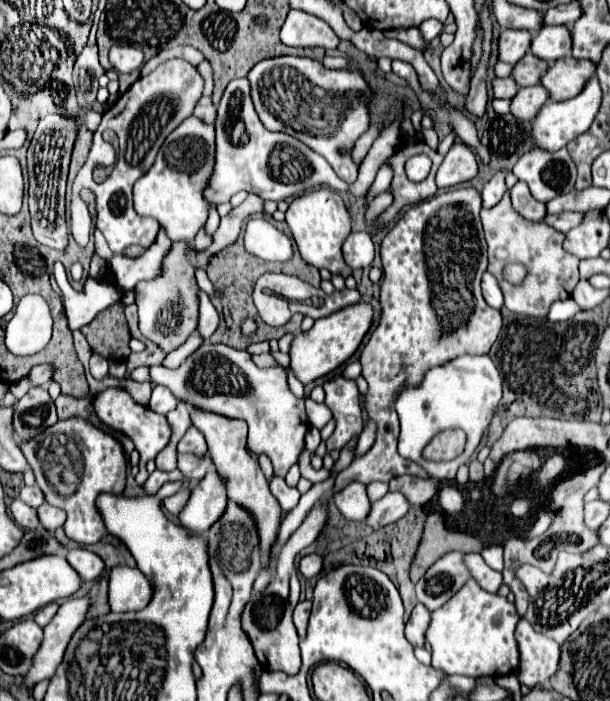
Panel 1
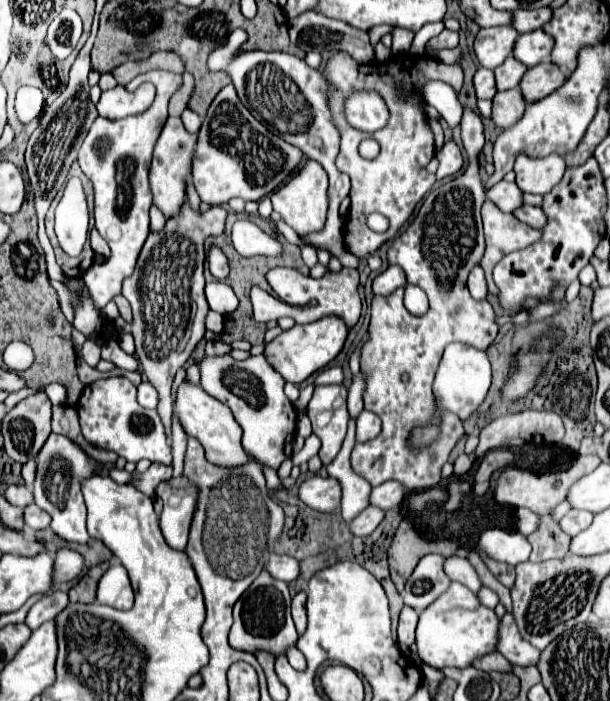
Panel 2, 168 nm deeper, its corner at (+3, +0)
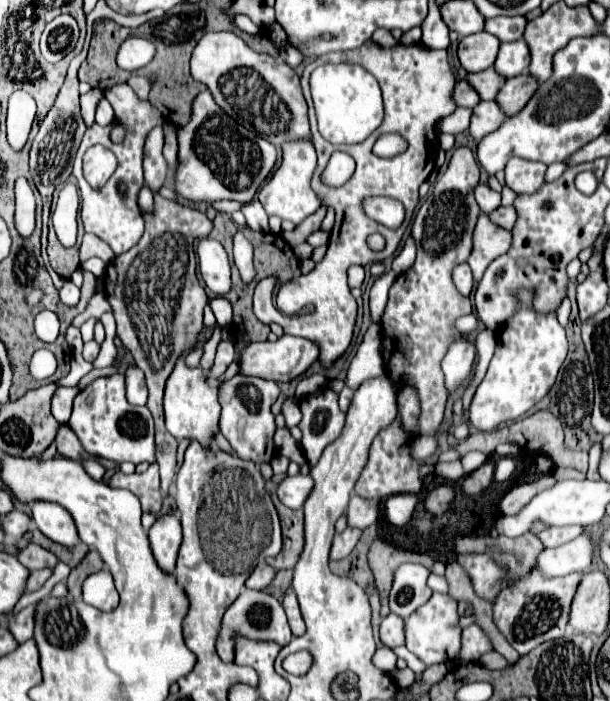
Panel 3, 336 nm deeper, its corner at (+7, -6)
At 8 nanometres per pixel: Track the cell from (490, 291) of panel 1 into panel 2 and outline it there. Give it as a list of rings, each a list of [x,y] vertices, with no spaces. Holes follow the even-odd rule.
[[[474,266],[474,268],[472,268],[472,272],[470,272],[470,276],[468,276],[468,290],[470,290],[472,298],[476,298],[476,300],[486,298],[488,288],[486,288],[484,272],[482,272],[482,268],[480,268],[480,266]]]

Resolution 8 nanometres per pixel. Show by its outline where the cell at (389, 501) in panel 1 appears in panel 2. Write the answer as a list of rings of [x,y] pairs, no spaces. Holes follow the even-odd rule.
[[[368,506],[366,510],[362,510],[352,522],[350,522],[350,532],[354,536],[368,536],[370,532],[376,530],[376,526],[382,522],[384,518],[384,510]]]

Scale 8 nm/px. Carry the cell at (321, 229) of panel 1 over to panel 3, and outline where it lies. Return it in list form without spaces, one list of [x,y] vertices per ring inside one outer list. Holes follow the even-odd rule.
[[[286,142],[282,146],[282,164],[274,170],[272,178],[258,190],[258,200],[262,202],[268,216],[278,216],[282,220],[290,220],[292,224],[300,224],[304,218],[314,214],[320,208],[320,200],[314,194],[310,180],[316,170],[316,152],[310,142]]]

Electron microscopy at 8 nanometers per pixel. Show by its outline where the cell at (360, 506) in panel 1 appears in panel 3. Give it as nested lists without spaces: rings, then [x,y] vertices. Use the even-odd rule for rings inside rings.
[[[296,474],[296,476],[288,476],[286,480],[280,482],[280,486],[278,486],[278,498],[288,508],[300,510],[312,490],[314,490],[314,480],[310,476]]]

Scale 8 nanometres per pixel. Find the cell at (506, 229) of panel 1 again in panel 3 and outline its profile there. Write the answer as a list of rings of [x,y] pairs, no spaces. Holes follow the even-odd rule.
[[[480,214],[474,230],[474,250],[468,258],[474,280],[480,282],[482,270],[486,270],[494,258],[506,254],[510,246],[512,246],[512,234],[494,224],[486,214]]]

